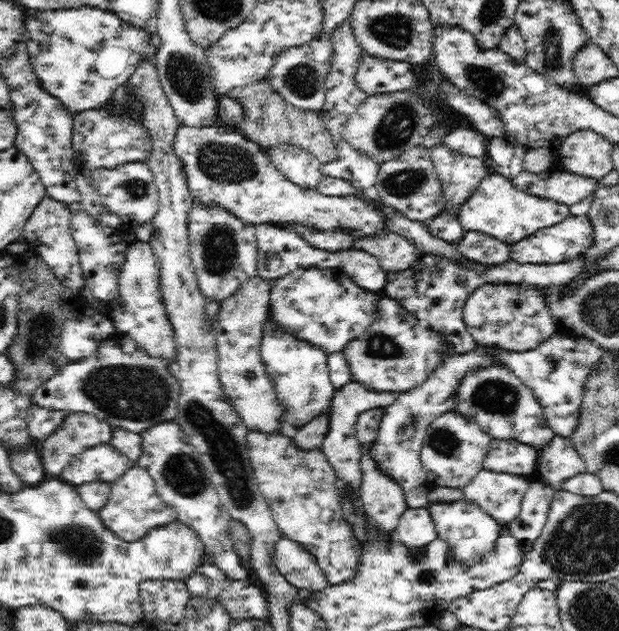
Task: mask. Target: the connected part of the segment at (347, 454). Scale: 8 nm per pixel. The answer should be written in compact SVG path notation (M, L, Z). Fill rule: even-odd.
M352 380L347 385L334 391L327 409L329 415L329 433L325 435L325 439L323 439L323 443L319 449L324 451L327 462L336 471L336 478L338 480L341 479L341 482L345 483L345 486L349 489L347 499L341 499L341 509L345 521L352 527L355 537L361 543L365 543L366 531L365 518L361 516L361 512L357 512L357 509L361 508L359 491L362 483L361 457L363 449L363 444L356 437L357 419L360 413L369 409L375 409L375 407L388 408L397 399L399 394L398 392L378 392Z

